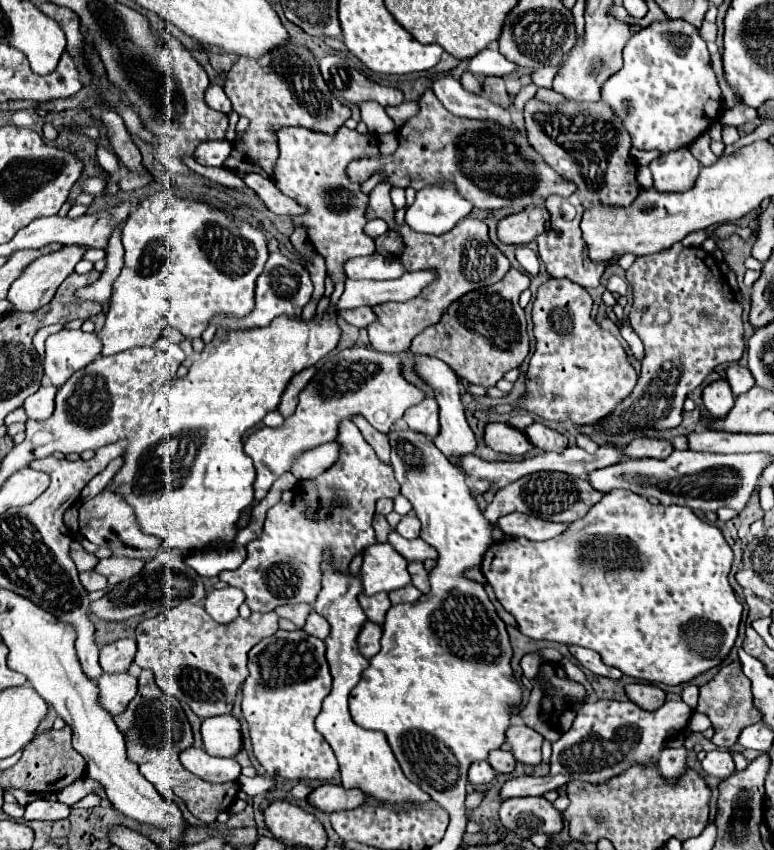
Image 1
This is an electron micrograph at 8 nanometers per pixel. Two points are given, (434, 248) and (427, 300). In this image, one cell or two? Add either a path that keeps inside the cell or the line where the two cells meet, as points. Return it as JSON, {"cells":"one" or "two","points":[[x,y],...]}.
{"cells":"one","points":[[443,282]]}

